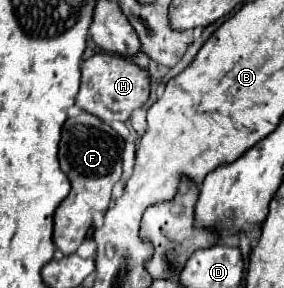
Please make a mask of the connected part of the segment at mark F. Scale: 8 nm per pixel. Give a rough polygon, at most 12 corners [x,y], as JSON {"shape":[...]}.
{"shape":[[95,115],[65,121],[59,163],[71,193],[53,243],[75,253],[109,209],[123,139]]}

